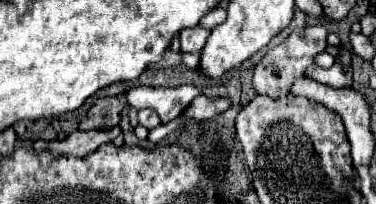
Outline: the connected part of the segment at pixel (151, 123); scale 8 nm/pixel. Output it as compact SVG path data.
M149 108L147 110L139 110L137 118L139 118L139 124L145 126L147 130L153 130L155 126L159 126L159 118L157 118L155 110L149 110Z

